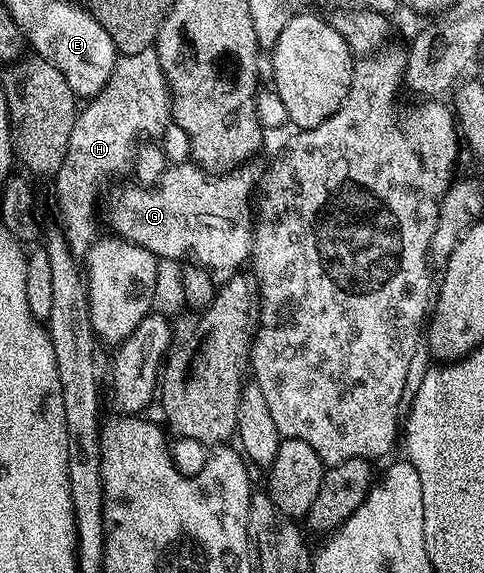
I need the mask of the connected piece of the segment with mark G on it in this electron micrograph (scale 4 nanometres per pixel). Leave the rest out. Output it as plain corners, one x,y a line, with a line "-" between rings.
187,161
175,169
168,169
154,189
141,185
133,186
124,187
112,196
107,196
108,223
112,226
109,228
120,238
129,239
131,243
144,247
160,261
180,259
183,255
189,255
196,262
193,264
212,273
232,273
243,268
240,267
243,263
245,266
249,262
254,230
254,192
258,187
258,171
256,175
252,165
235,167
227,173
213,173

